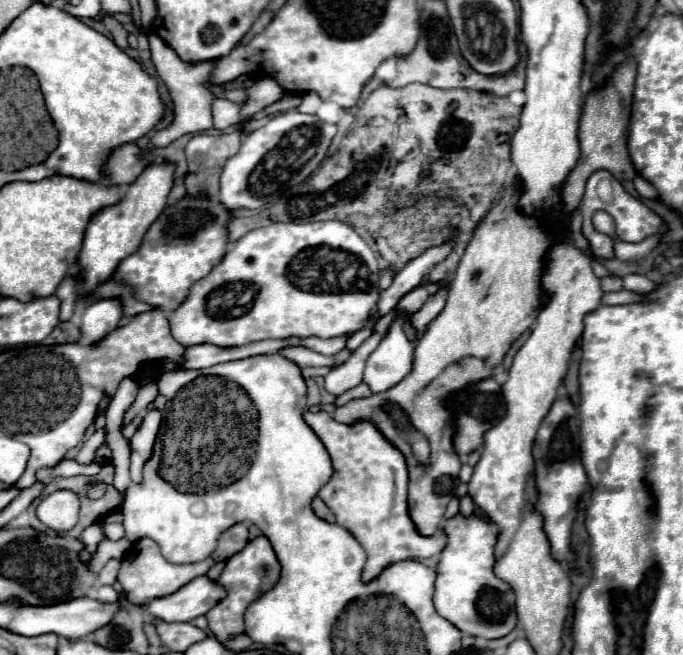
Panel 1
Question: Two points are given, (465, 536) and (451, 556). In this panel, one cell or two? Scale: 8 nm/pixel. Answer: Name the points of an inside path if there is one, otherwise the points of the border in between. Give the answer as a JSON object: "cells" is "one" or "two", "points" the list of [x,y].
{"cells":"one","points":[[469,552]]}

